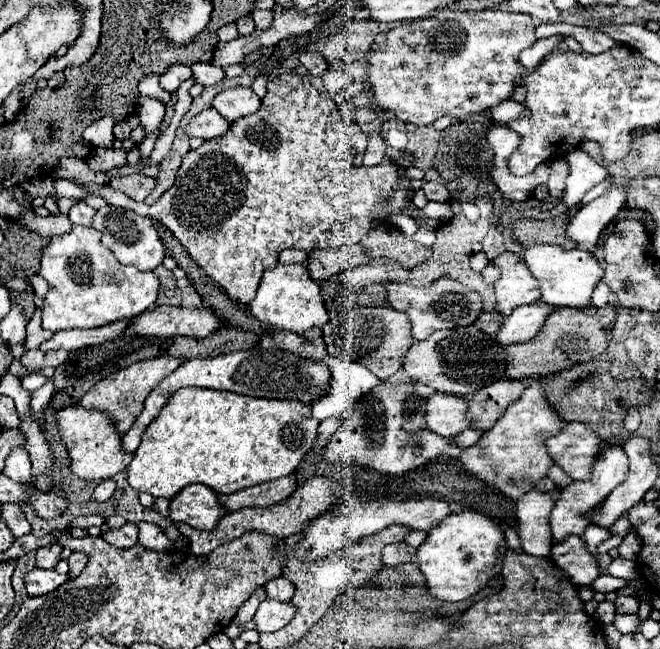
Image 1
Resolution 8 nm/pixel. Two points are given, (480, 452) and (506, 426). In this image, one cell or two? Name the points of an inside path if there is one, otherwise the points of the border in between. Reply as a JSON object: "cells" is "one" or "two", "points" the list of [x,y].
{"cells":"one","points":[[489,449],[495,435]]}

